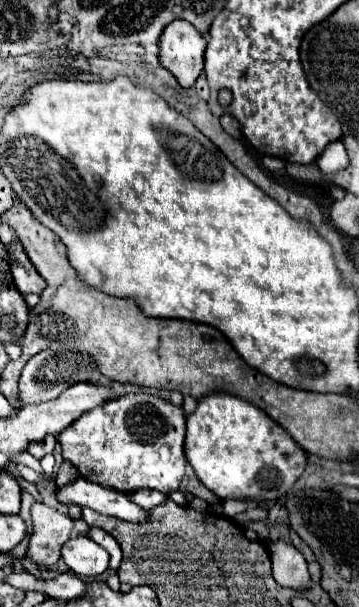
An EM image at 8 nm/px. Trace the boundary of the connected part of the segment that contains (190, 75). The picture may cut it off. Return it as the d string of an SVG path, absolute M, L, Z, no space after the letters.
M178 18L164 28L160 36L160 56L158 58L162 66L176 76L182 88L190 88L194 86L194 82L198 80L198 76L204 70L204 50L206 50L206 38L190 22Z

